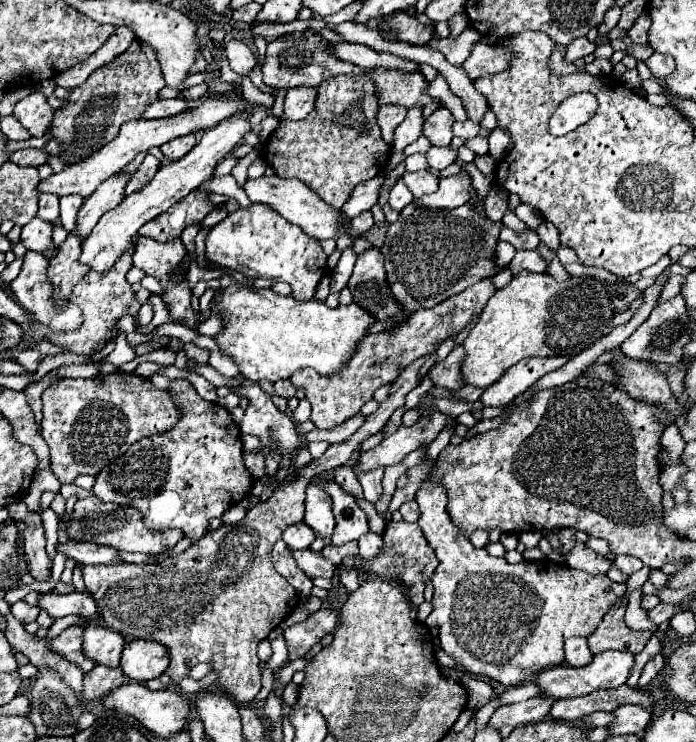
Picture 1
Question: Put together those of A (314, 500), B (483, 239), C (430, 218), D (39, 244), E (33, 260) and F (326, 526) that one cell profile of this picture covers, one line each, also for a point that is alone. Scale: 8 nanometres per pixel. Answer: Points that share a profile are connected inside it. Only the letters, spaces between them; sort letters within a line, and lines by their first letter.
A F
B C
D
E

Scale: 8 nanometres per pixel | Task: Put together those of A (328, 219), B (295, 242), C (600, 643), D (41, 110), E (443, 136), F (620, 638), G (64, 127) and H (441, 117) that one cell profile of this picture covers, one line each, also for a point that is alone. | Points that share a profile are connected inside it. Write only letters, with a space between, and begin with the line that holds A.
A
B
C F
D
E H
G

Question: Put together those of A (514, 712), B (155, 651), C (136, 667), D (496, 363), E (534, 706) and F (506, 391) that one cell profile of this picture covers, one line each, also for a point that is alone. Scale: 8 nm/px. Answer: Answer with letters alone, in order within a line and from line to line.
A E
B C
D
F

